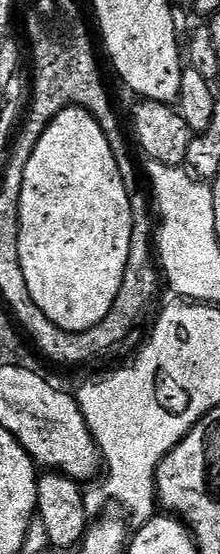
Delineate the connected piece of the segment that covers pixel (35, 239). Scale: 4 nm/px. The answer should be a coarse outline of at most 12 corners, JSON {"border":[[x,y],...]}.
{"border":[[70,106],[22,177],[32,300],[84,334],[134,242],[108,136]]}

